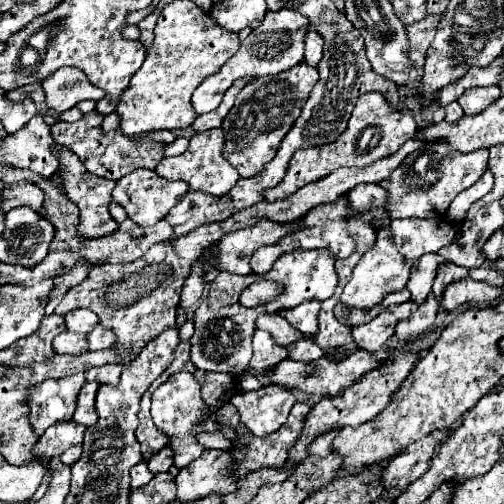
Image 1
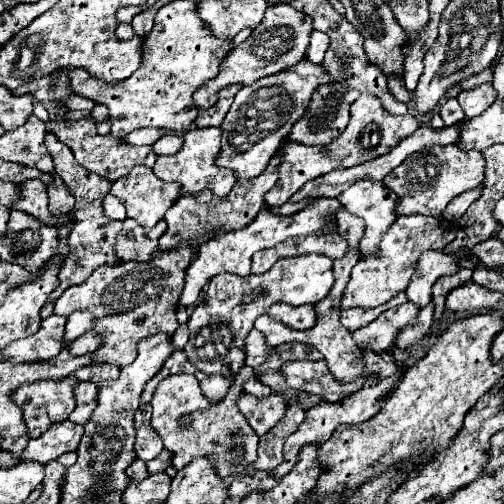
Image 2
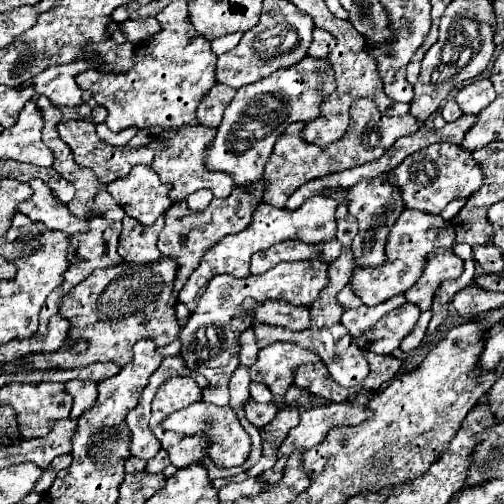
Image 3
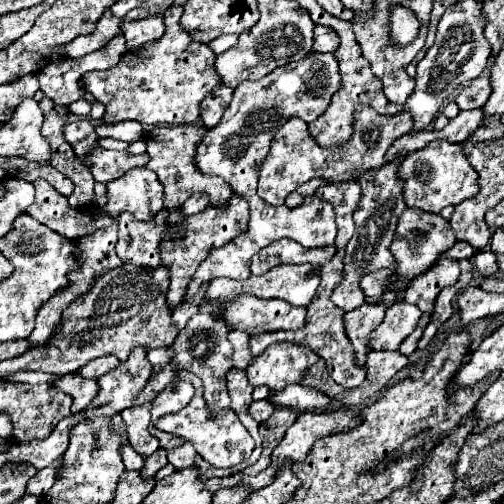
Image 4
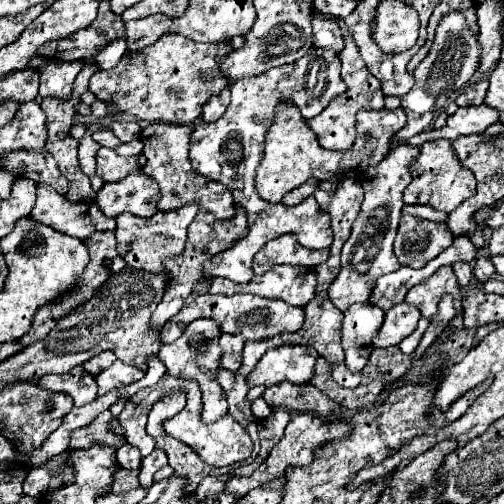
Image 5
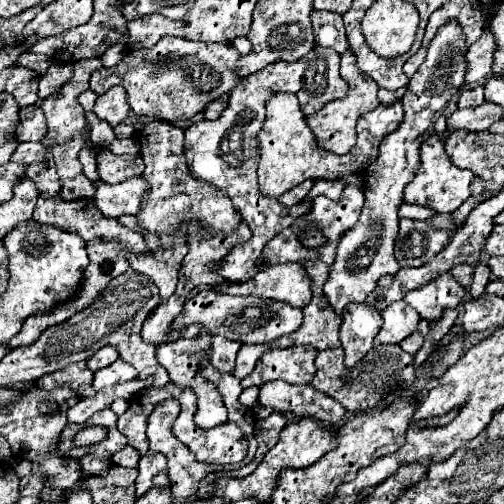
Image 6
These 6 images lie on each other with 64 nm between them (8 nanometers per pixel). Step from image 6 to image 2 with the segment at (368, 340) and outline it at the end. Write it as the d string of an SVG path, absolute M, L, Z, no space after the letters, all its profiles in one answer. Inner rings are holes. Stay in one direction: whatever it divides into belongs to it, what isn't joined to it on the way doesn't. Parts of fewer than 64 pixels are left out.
M392 298L390 302L386 302L386 304L382 304L382 306L376 306L376 308L368 308L368 310L364 310L364 308L350 308L350 310L342 310L340 312L340 322L348 328L348 330L356 330L356 328L362 328L362 326L366 326L366 324L370 324L376 316L380 316L380 312L384 312L384 310L388 310L388 308L392 308L392 306L398 306L398 304L402 304L402 302L398 302L400 298Z

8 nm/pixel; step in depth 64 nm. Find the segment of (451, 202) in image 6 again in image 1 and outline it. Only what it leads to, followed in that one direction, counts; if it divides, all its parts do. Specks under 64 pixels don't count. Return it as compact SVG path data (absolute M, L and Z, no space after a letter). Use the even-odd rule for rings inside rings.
M424 144L420 150L408 154L400 168L380 182L388 192L384 210L390 218L442 218L450 202L486 172L488 158L486 148L463 154L448 148L448 144Z

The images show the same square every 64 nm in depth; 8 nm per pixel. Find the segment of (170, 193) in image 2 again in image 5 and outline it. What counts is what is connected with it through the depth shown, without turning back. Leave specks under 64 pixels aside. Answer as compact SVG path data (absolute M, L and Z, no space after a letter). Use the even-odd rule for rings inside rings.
M144 172L128 174L120 182L104 184L96 196L96 204L106 216L116 218L122 212L134 216L150 218L156 214L156 204L160 200L160 188L154 178Z

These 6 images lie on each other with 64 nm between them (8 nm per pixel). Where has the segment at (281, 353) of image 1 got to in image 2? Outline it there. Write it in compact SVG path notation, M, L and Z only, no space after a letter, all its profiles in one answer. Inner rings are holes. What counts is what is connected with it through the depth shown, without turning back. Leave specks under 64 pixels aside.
M252 330L246 340L246 366L256 368L268 358L270 352L272 352L272 346L266 344L264 334L260 330Z

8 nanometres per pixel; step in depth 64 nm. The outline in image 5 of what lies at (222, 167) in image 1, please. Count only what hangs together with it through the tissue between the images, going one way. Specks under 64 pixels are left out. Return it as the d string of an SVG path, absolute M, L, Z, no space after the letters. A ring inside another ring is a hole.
M150 124L148 128L144 128L140 132L140 140L144 142L144 156L148 158L144 172L148 172L148 176L156 178L156 182L160 186L160 194L162 194L158 210L168 212L168 210L176 210L188 202L196 202L200 208L212 212L214 216L232 218L234 198L228 192L228 188L224 184L208 180L192 170L192 164L188 160L192 132L194 132L192 126L180 126L180 124Z

